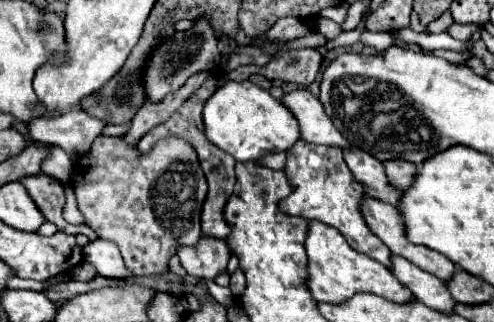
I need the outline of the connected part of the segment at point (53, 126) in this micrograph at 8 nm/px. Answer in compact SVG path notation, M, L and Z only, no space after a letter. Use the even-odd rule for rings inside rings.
M74 107L58 117L36 117L26 123L26 129L30 139L54 143L62 147L72 161L76 161L80 153L88 151L88 145L92 145L104 125L104 121L90 117L80 107Z

